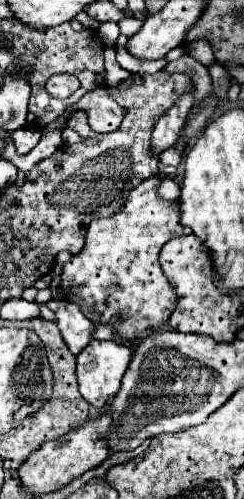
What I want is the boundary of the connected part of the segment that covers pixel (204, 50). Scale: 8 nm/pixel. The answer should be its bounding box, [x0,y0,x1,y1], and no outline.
[184,39,214,65]

